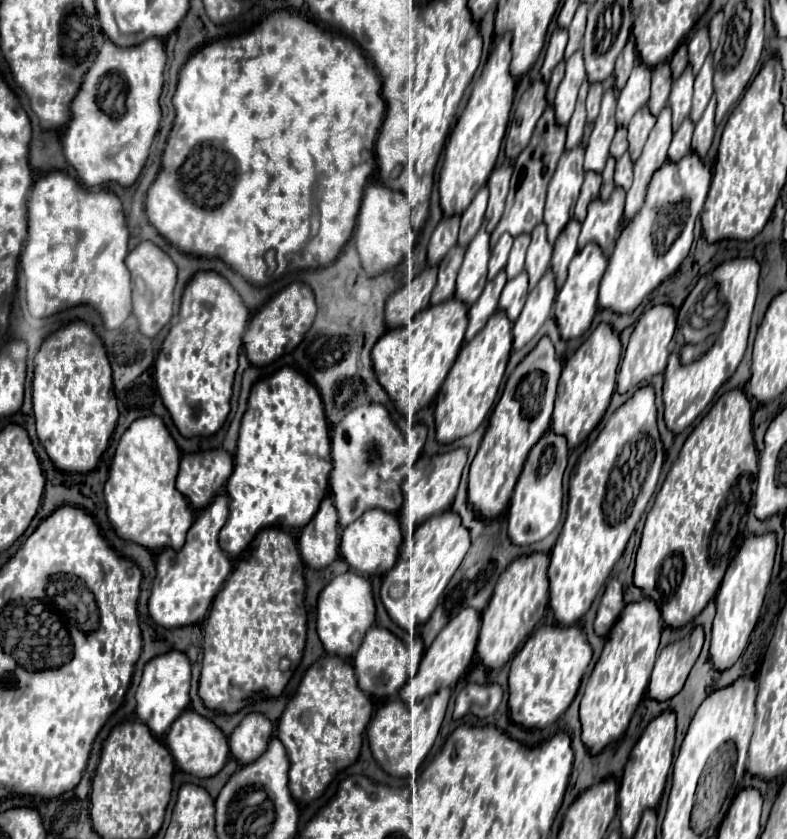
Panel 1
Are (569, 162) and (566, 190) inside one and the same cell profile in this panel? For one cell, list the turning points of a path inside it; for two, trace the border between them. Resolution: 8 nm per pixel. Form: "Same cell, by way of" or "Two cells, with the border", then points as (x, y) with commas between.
Same cell, by way of (564, 176)

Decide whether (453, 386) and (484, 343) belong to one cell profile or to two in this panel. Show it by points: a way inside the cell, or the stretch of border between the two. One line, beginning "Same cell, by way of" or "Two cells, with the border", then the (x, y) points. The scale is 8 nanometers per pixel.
Same cell, by way of (452, 379), (462, 369)

